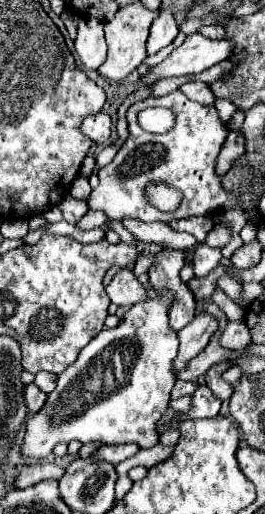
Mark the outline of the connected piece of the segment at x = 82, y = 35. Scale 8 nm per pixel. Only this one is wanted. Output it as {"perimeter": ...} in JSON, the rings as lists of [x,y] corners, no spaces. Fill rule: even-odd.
{"perimeter":[[[81,19],[77,27],[75,51],[87,69],[99,69],[107,55],[103,23],[99,19]]]}

